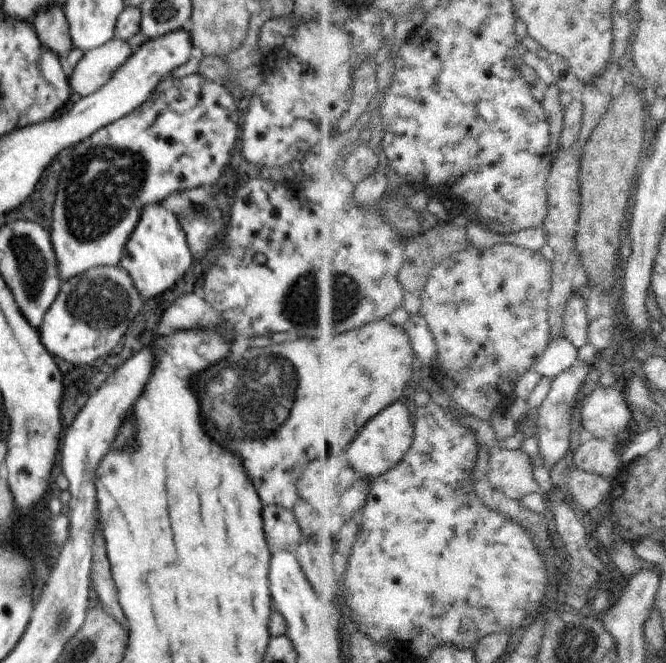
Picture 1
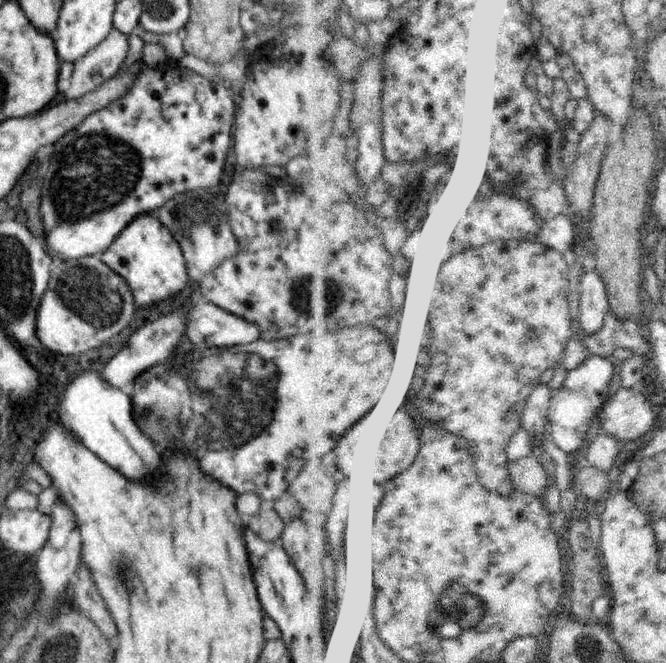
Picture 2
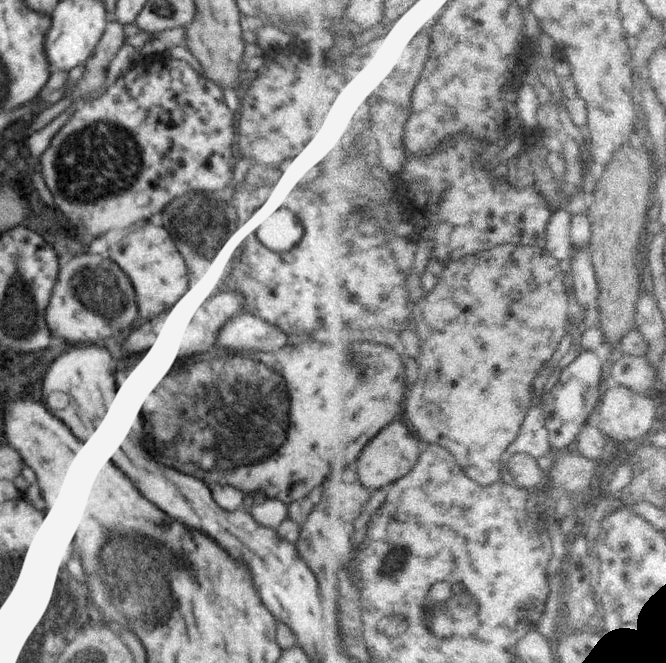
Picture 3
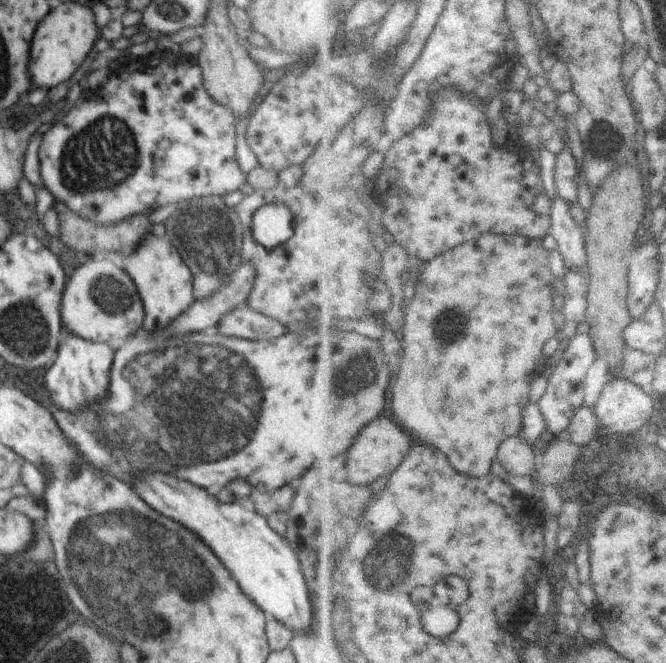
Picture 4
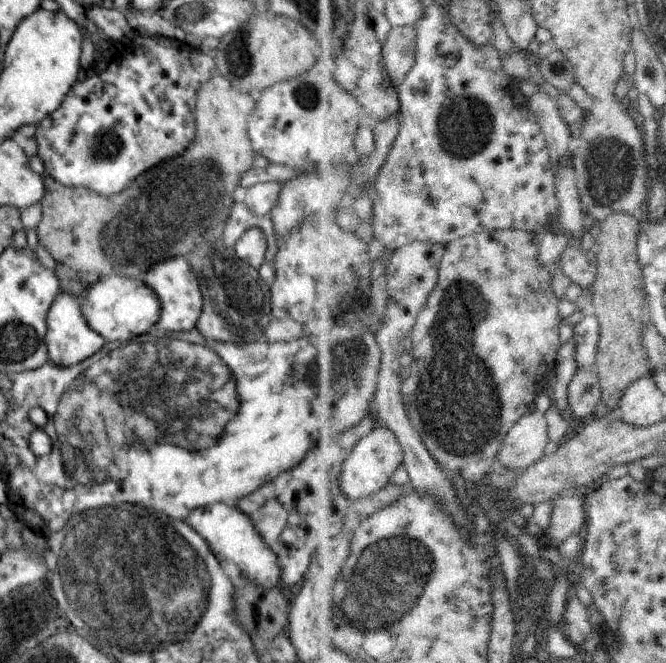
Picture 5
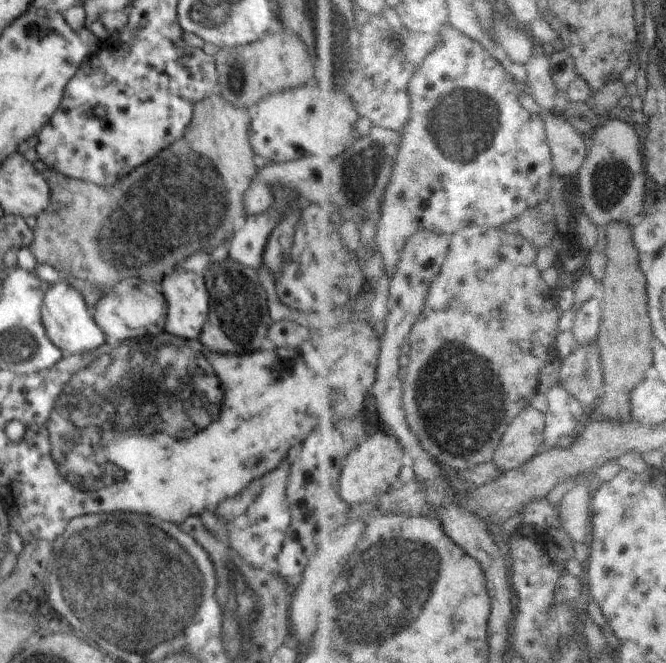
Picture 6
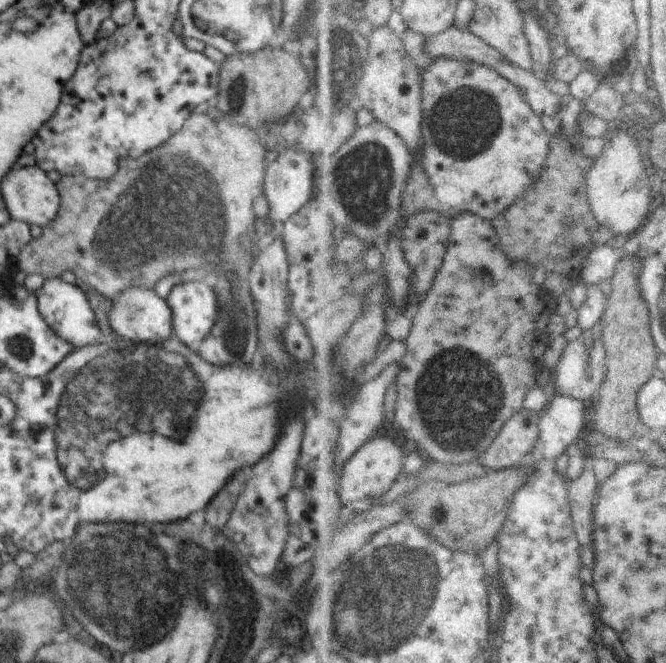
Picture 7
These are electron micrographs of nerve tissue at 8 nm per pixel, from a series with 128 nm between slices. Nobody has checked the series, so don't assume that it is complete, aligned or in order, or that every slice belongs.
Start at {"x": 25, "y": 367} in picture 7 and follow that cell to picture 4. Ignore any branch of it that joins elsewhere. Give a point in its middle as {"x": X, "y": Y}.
{"x": 21, "y": 316}

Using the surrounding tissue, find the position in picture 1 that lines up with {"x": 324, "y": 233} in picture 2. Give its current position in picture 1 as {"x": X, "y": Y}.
{"x": 330, "y": 234}

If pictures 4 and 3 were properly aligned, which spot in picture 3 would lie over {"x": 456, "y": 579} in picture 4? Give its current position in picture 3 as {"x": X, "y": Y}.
{"x": 461, "y": 582}

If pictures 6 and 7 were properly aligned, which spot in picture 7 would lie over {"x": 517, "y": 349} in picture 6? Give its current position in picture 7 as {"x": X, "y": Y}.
{"x": 517, "y": 349}

